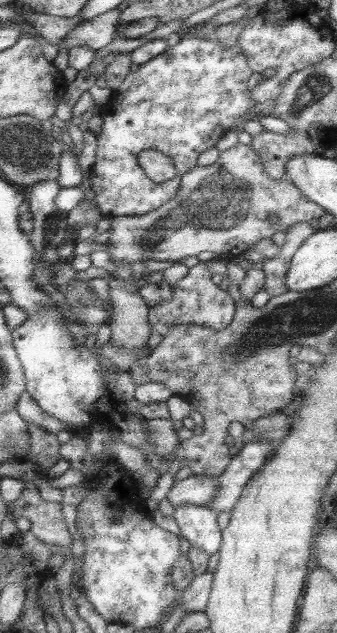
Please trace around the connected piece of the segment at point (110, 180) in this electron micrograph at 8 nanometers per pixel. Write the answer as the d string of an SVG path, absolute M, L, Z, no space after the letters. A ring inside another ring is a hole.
M197 28L184 33L173 47L165 48L159 55L149 59L147 63L138 65L135 71L129 71L123 82L111 90L110 99L101 104L98 115L102 119L101 133L95 136L97 148L95 160L89 170L89 187L93 191L95 206L102 217L131 217L143 215L161 207L173 198L179 188L179 178L187 170L196 166L196 159L201 152L212 147L224 136L225 132L238 117L246 113L250 106L250 90L247 81L251 71L237 45L223 49L213 35L203 36L203 30ZM141 151L159 151L167 155L175 166L177 175L165 182L155 183L147 178L137 165L137 155Z

